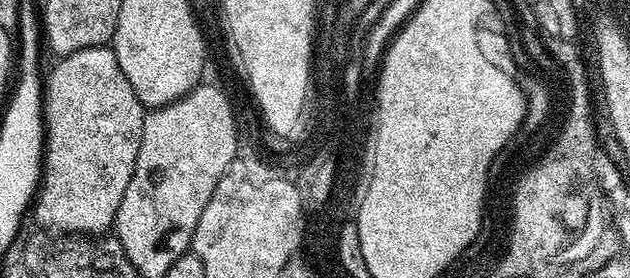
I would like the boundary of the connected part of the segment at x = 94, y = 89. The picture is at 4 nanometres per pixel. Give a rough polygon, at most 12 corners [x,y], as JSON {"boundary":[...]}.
{"boundary":[[109,46],[43,86],[42,227],[101,236],[146,107]]}

